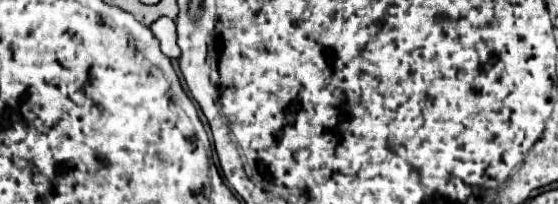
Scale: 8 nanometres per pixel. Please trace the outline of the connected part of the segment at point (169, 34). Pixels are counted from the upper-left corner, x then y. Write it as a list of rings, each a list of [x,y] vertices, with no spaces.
[[[161,17],[151,25],[151,31],[155,35],[155,39],[159,39],[161,43],[161,51],[171,57],[177,59],[179,57],[179,47],[177,47],[177,31],[175,31],[175,21],[169,17]]]

